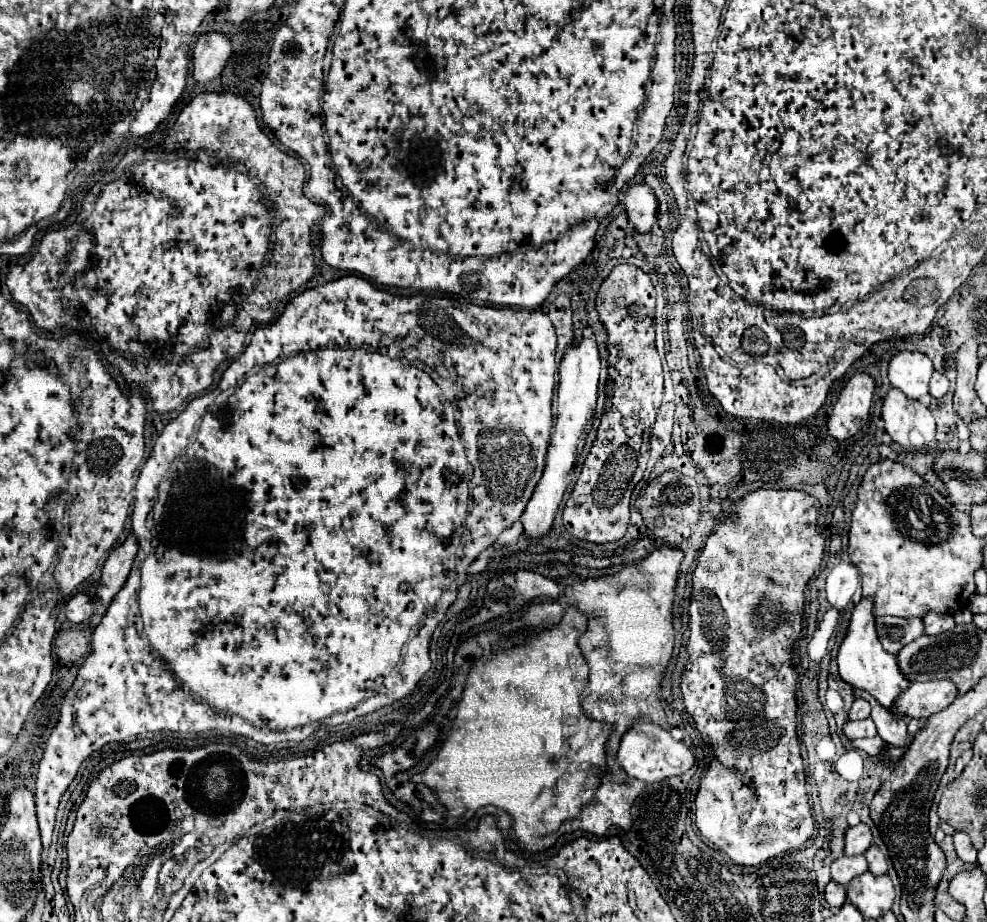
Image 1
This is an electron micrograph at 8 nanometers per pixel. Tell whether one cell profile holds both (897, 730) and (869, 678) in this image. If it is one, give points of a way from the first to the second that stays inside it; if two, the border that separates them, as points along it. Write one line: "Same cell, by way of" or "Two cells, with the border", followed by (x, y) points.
Two cells, with the border (854, 688), (864, 689), (865, 691), (868, 691), (881, 705), (883, 705), (883, 707), (885, 707), (885, 709), (888, 709), (890, 711)

